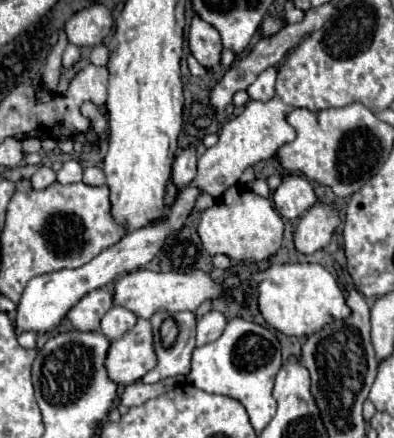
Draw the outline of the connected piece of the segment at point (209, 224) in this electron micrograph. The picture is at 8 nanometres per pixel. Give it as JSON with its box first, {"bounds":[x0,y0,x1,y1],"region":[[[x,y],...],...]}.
{"bounds":[197,186,283,264],"region":[[[231,186],[211,208],[203,210],[197,232],[203,248],[211,256],[225,254],[237,264],[251,264],[267,260],[279,250],[283,238],[283,220],[269,198],[261,198],[249,188],[239,192],[237,186]]]}

